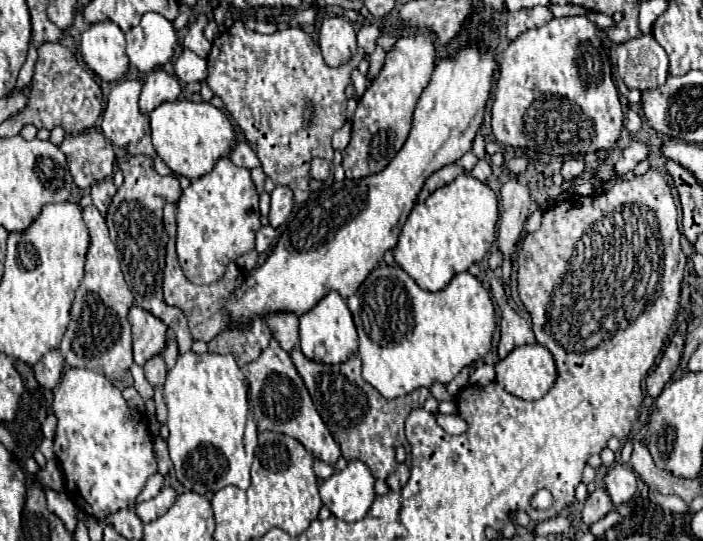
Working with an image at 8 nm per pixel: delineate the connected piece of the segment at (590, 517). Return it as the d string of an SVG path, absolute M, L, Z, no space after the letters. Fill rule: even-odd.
M599 487L595 493L591 493L583 505L583 511L581 511L581 519L585 525L593 525L597 523L601 517L605 517L609 511L611 511L611 499L609 495Z

